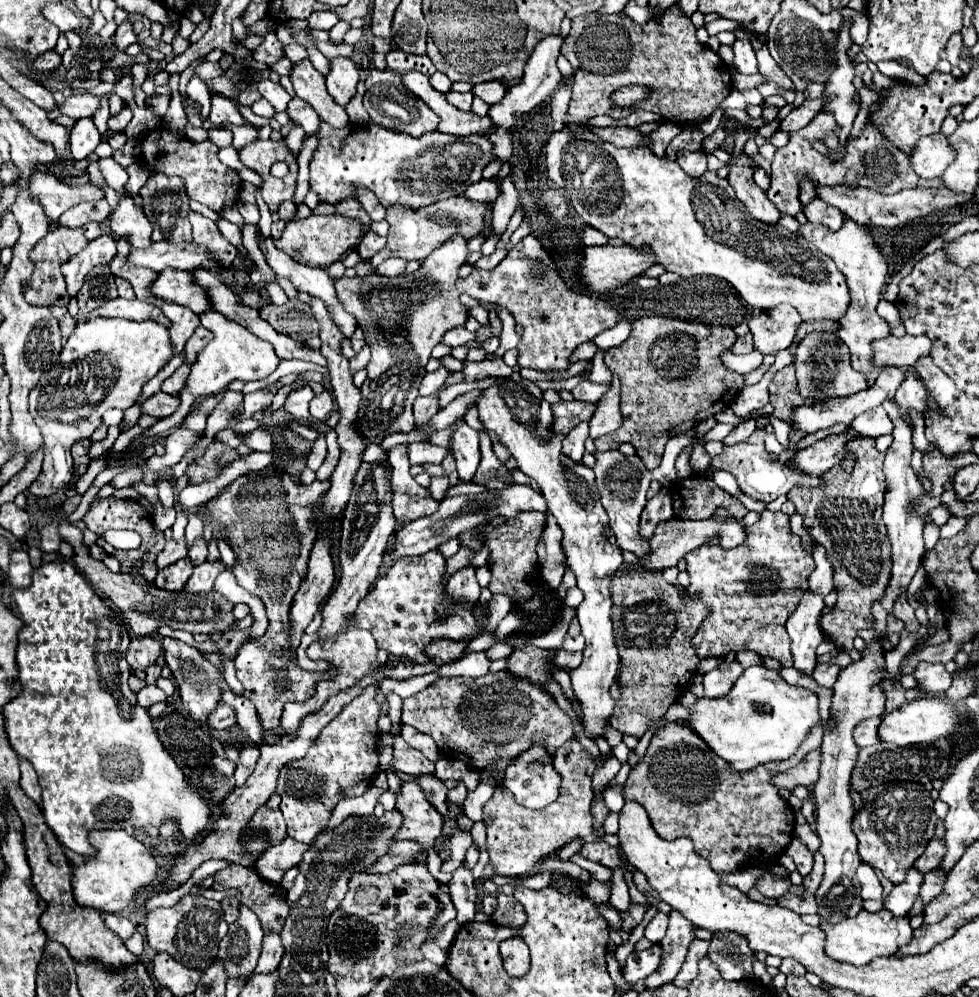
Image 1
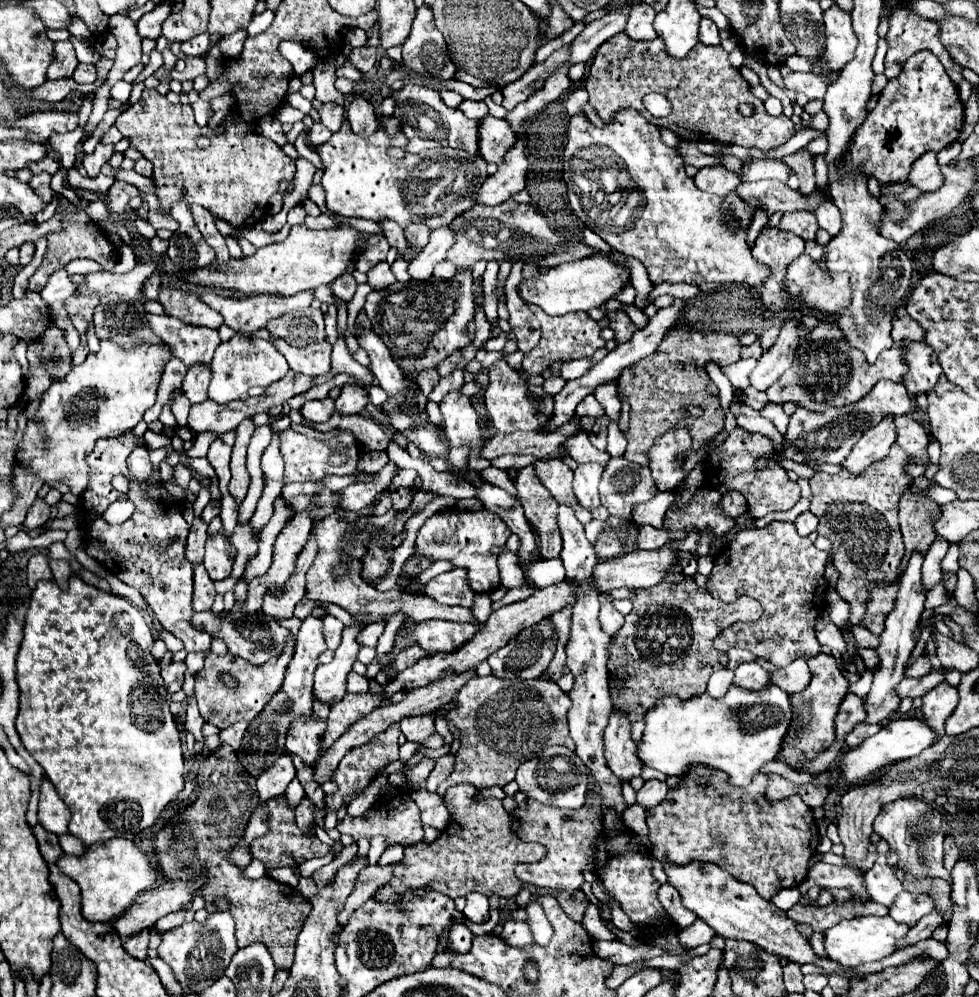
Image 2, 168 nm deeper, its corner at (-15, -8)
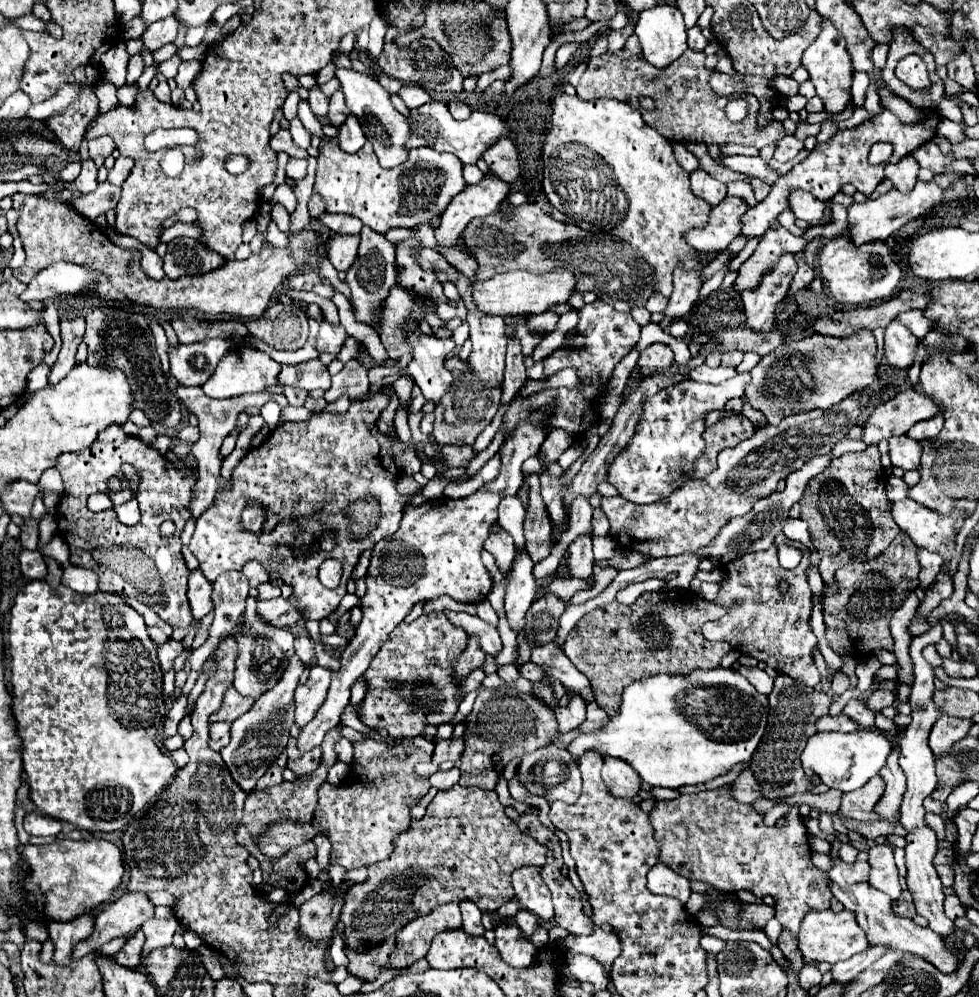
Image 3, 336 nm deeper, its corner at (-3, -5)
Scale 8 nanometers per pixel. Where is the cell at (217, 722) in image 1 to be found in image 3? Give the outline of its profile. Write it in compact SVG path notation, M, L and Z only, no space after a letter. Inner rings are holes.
M212 723L210 725L210 747L220 751L230 741L230 725L228 723Z

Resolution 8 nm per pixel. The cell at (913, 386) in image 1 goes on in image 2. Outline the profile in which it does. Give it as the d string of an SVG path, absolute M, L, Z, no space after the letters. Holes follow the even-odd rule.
M906 342L906 360L910 366L908 376L904 376L904 384L908 388L908 394L916 396L920 392L930 392L936 386L938 376L942 374L942 368L936 360L930 358L934 350L924 342Z

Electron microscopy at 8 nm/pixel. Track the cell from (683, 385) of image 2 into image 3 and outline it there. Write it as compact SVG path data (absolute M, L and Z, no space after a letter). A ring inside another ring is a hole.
M654 343L648 349L640 353L638 365L642 369L642 375L656 373L656 371L666 371L674 363L674 353L668 345L664 343Z

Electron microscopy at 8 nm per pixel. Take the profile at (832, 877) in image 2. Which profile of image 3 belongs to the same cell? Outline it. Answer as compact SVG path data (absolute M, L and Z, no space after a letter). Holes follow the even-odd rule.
M810 818L805 822L810 835L824 839L830 843L831 839L831 853L832 861L834 861L834 867L832 871L828 873L830 877L830 889L834 893L834 897L844 903L844 907L852 913L856 913L858 917L858 925L866 931L866 937L868 937L868 943L870 945L884 945L884 947L890 947L890 949L898 949L898 951L910 951L922 959L926 959L928 963L932 963L938 971L950 975L954 971L958 971L960 967L960 957L956 955L954 949L950 949L944 939L940 935L936 935L930 927L918 927L912 919L906 919L906 917L898 917L894 911L892 911L892 899L886 895L886 893L880 893L876 889L872 889L872 885L868 883L868 873L870 873L870 867L866 861L856 861L852 865L840 861L839 848L840 840L835 835L831 836L824 833L819 828L819 820L817 818Z

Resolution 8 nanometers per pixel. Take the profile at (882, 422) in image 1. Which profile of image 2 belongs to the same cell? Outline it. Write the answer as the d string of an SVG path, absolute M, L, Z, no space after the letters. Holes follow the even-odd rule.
M894 416L894 426L896 426L896 442L900 444L902 450L906 450L910 456L916 458L916 462L926 462L928 452L928 434L922 424L918 424L910 416Z

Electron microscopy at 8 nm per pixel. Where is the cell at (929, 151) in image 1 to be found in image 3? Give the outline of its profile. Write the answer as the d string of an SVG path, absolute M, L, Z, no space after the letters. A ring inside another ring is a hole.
M906 155L900 163L896 165L886 165L884 169L884 177L892 181L892 185L900 191L900 193L910 193L918 181L918 171L920 165L912 155Z

